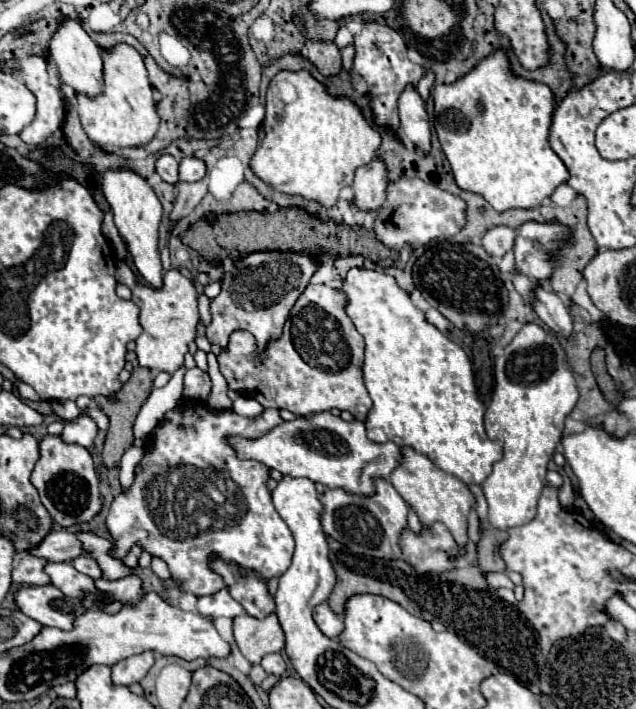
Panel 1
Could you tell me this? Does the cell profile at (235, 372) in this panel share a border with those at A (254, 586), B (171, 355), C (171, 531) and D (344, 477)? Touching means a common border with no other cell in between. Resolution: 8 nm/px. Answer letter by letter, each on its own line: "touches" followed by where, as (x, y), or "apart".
A: apart
B: apart
C: touches (272, 407)
D: touches (315, 411)

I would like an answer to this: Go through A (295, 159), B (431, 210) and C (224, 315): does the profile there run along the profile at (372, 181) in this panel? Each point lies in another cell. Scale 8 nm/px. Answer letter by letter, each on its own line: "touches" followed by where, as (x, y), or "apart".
A: touches (356, 169)
B: touches (386, 196)
C: apart

